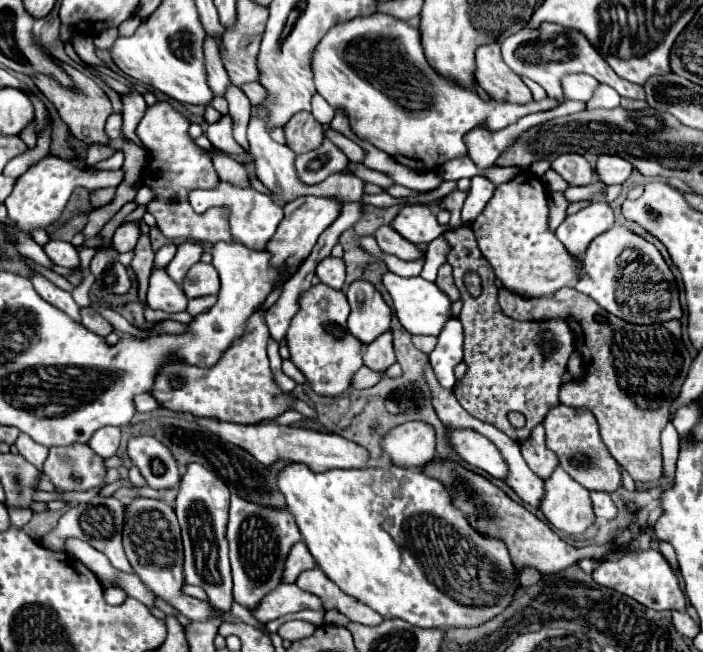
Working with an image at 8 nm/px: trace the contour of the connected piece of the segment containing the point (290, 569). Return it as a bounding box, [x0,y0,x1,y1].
[282,543,316,583]

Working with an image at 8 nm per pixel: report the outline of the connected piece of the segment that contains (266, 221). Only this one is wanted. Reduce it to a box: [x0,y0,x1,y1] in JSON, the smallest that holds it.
[188,181,284,251]

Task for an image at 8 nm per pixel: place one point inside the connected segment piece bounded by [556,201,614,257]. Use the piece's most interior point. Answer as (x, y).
(576, 231)

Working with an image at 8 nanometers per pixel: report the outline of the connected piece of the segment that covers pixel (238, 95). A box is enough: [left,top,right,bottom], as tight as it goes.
[224,83,250,149]

